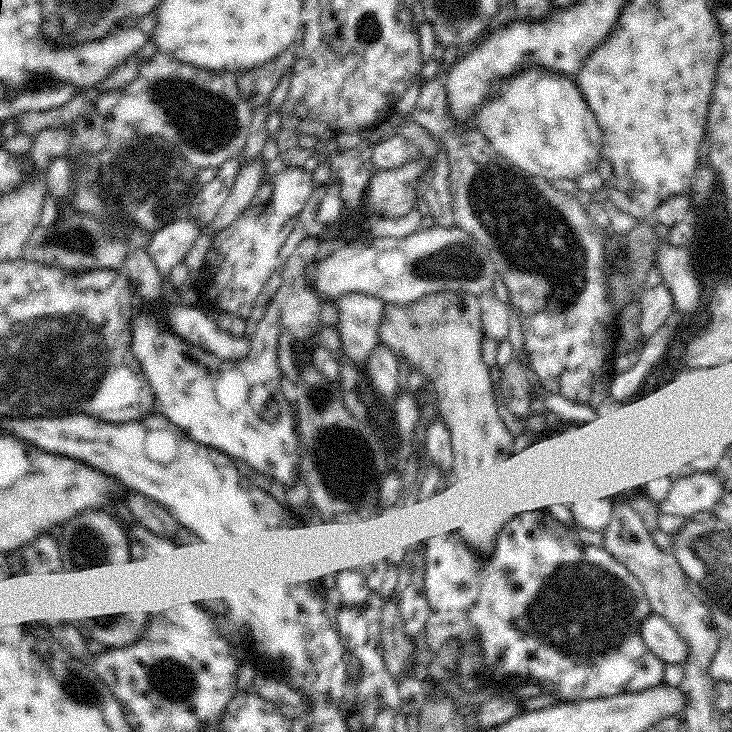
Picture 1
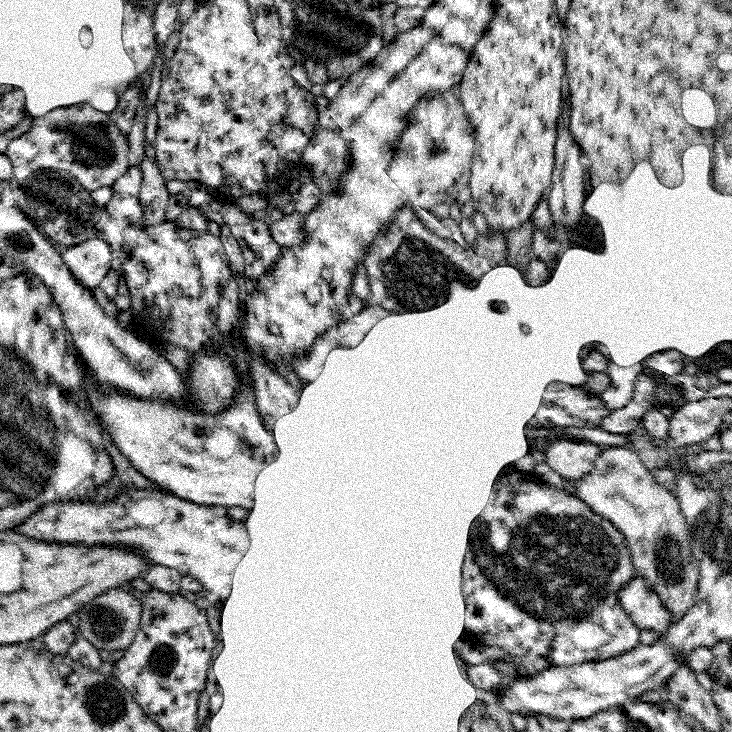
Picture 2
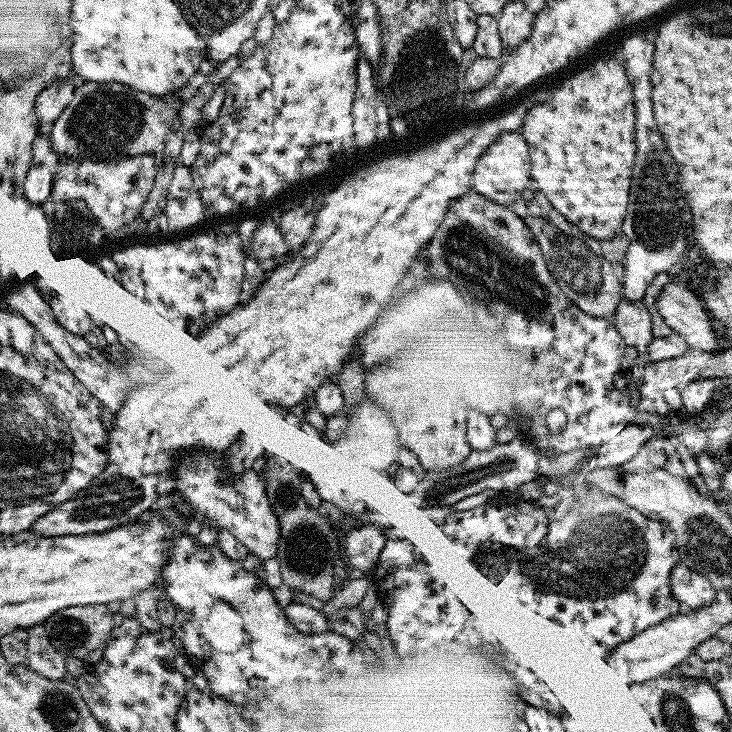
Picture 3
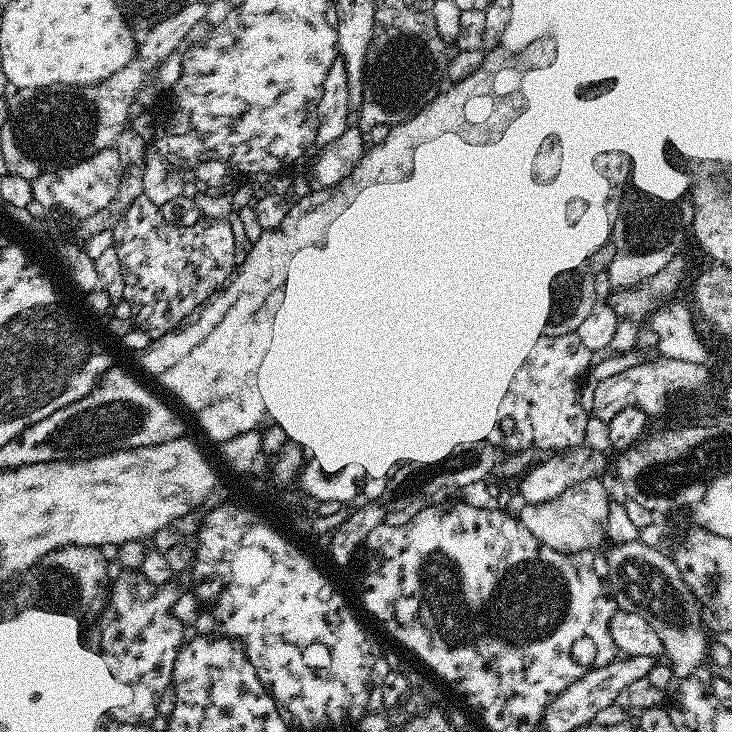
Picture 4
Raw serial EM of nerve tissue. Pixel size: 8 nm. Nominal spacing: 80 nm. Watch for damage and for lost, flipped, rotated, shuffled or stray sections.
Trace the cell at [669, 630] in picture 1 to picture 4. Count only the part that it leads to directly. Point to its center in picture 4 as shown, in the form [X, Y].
[634, 633]

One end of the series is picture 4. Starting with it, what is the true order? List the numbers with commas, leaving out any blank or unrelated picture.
4, 3, 2, 1

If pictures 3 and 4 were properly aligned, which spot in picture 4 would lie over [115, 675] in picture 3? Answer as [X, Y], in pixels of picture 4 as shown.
[108, 637]

